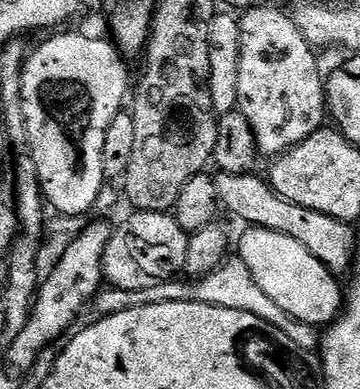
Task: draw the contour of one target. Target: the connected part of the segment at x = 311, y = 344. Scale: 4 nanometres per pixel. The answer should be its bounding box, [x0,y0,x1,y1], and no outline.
[94,258,318,350]

